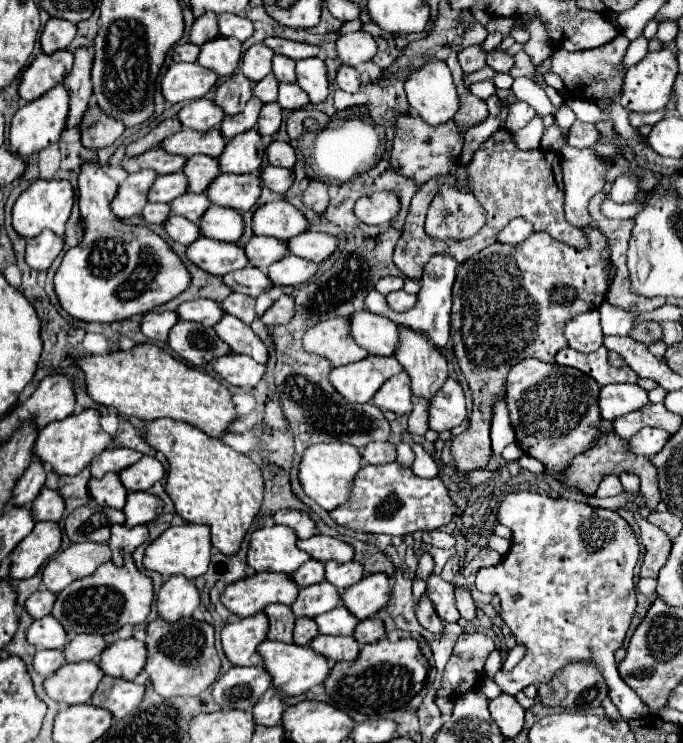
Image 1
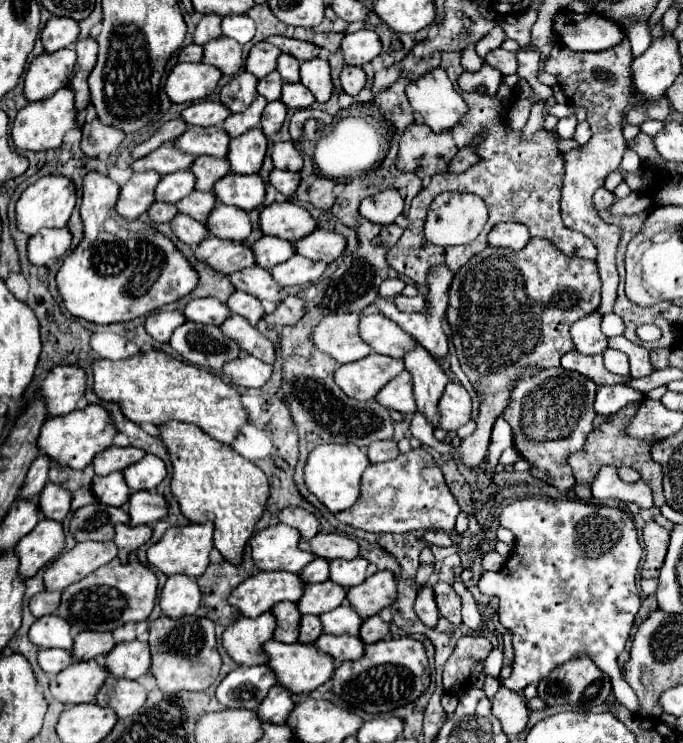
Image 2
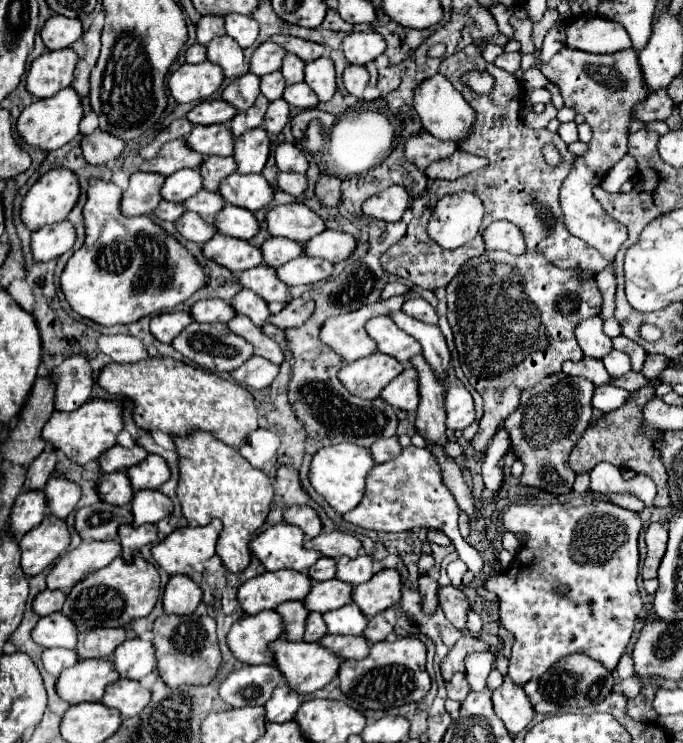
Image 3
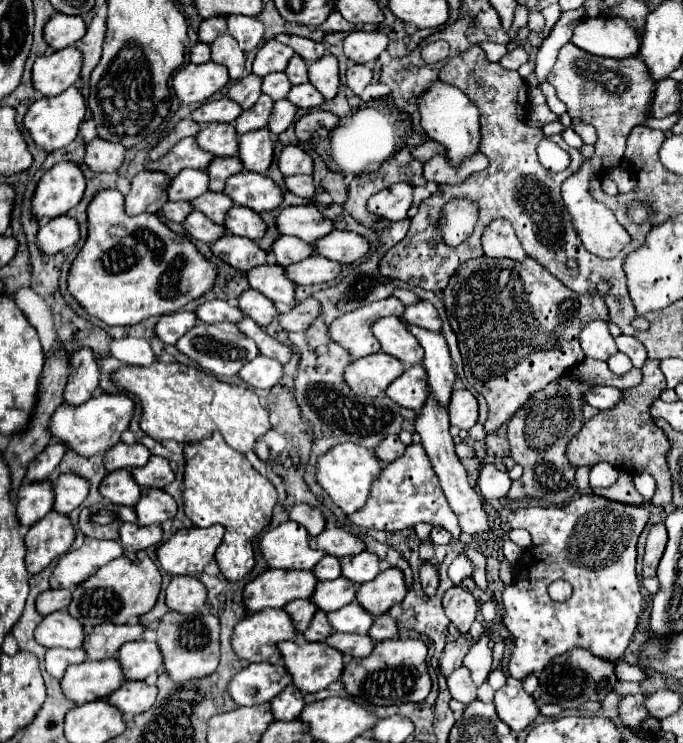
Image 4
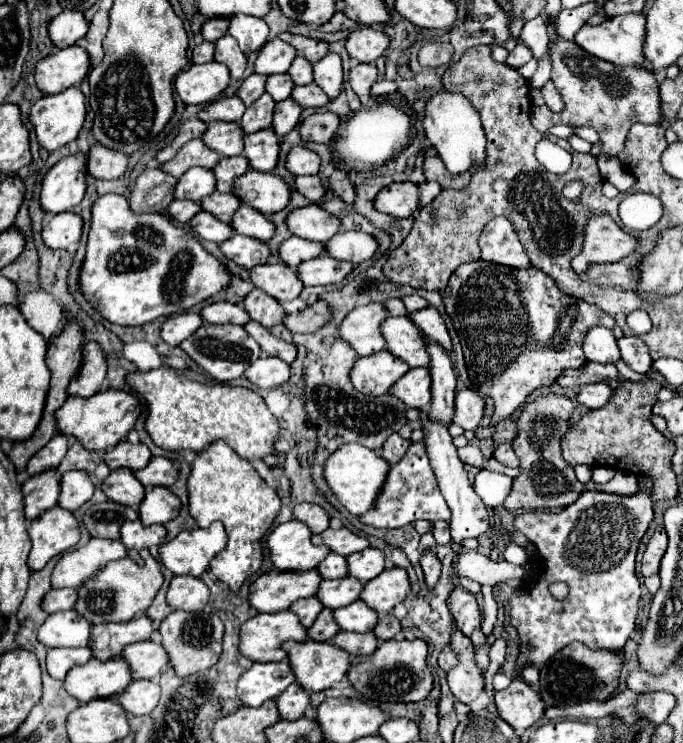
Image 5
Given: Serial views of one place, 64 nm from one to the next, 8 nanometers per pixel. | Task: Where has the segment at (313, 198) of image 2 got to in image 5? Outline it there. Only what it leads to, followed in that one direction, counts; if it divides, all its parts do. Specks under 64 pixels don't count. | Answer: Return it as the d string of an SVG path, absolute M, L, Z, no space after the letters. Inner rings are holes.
M334 170L334 172L330 174L330 178L328 178L328 188L330 188L340 200L344 200L346 204L352 204L352 202L354 202L356 192L354 192L354 186L352 186L352 182L348 180L348 174L346 174L344 170Z

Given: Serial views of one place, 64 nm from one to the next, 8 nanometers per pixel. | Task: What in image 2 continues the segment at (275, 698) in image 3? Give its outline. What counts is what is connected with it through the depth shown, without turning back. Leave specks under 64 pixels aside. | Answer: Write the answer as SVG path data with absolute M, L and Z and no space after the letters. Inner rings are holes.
M276 684L276 686L270 688L268 696L262 700L262 704L256 712L258 712L258 720L262 720L262 722L284 724L286 718L288 718L288 712L292 708L294 708L292 694L284 686Z

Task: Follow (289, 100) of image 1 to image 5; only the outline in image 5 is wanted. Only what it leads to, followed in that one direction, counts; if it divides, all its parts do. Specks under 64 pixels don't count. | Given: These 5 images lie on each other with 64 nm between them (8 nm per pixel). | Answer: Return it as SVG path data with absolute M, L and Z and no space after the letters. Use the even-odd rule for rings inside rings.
M314 82L306 84L306 86L296 86L292 90L290 98L296 100L302 108L324 108L330 102L330 98Z

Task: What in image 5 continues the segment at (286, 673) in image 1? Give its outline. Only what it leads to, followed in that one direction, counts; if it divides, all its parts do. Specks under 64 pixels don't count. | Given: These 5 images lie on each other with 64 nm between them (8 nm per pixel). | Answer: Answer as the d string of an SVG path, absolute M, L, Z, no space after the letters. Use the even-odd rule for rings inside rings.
M284 642L296 682L308 692L322 692L340 682L350 668L350 654L330 642Z

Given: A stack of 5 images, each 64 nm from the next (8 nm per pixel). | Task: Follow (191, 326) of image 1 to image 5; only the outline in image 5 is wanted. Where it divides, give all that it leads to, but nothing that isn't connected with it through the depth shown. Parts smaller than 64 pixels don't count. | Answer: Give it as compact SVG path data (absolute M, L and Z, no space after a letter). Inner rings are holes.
M202 324L192 336L188 336L180 348L202 368L206 370L212 378L226 382L226 380L234 380L240 378L244 374L244 370L256 360L260 358L260 346L244 332L242 326L234 326L234 324Z

